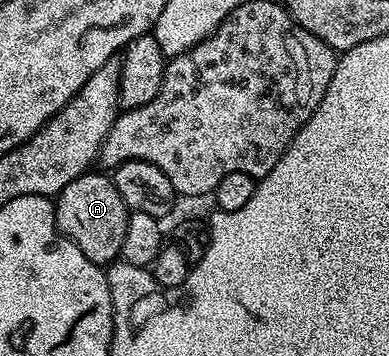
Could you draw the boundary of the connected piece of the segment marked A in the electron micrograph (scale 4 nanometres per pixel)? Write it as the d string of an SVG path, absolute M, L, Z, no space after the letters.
M95 172L81 174L58 193L54 198L55 221L59 224L60 233L81 247L81 255L85 255L85 259L94 265L107 267L121 254L129 210L121 195L117 195L114 180L106 172Z

